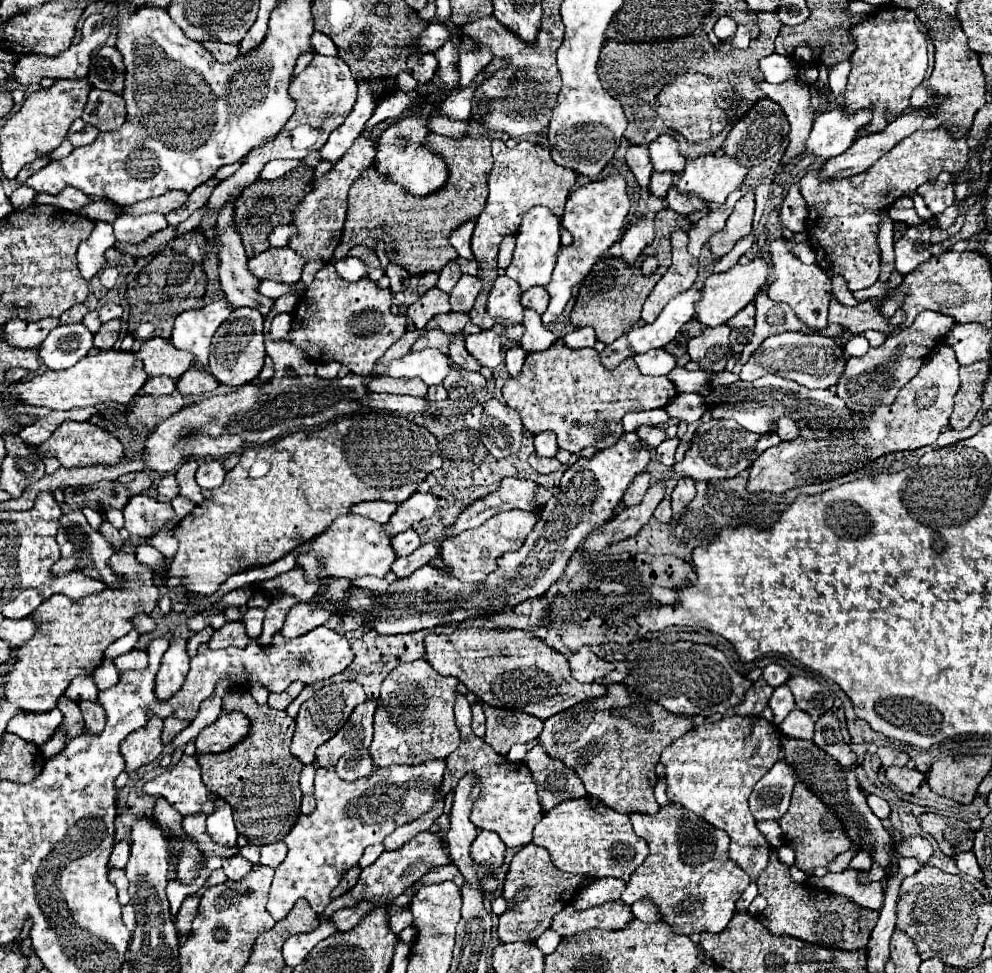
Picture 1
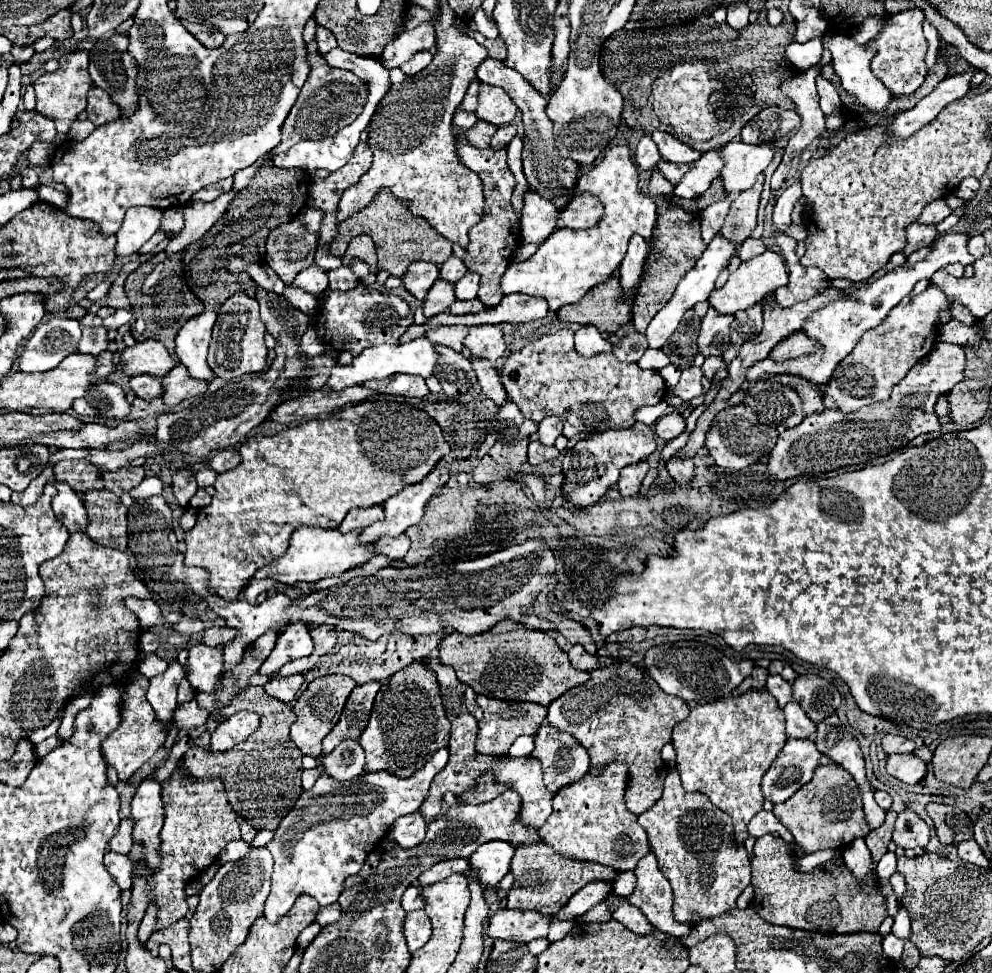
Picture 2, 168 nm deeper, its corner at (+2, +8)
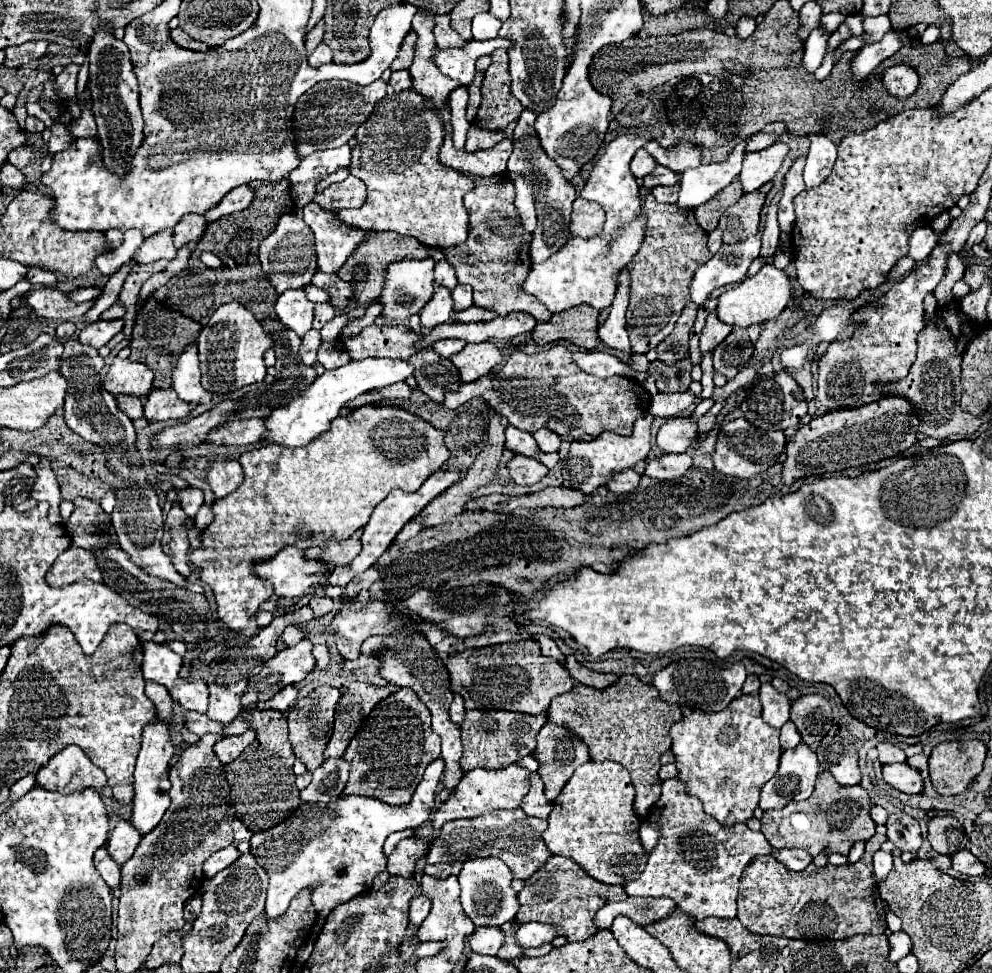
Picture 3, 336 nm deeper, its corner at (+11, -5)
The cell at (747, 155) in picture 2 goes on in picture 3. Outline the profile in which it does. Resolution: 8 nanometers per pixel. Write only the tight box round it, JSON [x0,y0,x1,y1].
[739,142,789,192]

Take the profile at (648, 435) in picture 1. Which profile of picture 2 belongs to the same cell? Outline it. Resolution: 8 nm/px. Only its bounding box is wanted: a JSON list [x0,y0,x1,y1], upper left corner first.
[654,413,684,441]

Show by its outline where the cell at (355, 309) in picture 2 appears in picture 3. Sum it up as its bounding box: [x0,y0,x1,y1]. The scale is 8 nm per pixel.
[341,324,417,360]

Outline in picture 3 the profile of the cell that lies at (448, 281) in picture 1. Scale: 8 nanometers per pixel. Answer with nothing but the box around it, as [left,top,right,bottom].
[435,260,457,290]

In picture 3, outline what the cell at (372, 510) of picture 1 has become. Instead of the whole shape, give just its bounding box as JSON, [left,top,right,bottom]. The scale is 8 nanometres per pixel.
[303,536,361,570]

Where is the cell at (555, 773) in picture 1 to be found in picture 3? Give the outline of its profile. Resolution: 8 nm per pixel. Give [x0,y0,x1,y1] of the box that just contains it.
[535,722,589,802]

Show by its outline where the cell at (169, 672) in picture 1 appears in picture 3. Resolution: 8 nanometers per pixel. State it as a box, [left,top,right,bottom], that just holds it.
[131,718,173,834]

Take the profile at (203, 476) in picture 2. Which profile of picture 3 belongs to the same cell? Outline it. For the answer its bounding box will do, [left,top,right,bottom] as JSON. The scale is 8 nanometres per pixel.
[167,488,203,516]

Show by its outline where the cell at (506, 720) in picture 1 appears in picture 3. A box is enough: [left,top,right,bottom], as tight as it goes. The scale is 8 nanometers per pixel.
[461,710,547,772]

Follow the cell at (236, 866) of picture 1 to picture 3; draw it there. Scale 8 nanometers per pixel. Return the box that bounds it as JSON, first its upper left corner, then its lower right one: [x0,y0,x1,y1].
[203,844,239,878]

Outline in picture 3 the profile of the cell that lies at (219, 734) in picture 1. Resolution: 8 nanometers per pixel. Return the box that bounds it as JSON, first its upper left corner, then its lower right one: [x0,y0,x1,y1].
[215,730,255,764]

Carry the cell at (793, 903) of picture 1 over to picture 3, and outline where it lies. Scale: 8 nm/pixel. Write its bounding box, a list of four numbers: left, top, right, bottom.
[737,834,887,940]

